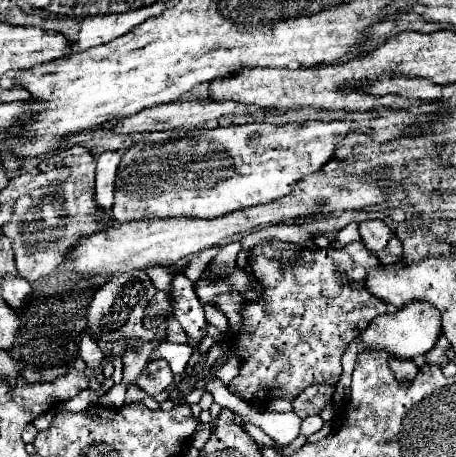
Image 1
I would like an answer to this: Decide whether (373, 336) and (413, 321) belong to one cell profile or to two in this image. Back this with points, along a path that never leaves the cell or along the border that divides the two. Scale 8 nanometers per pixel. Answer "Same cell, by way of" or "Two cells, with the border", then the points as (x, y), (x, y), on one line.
Same cell, by way of (393, 333)

